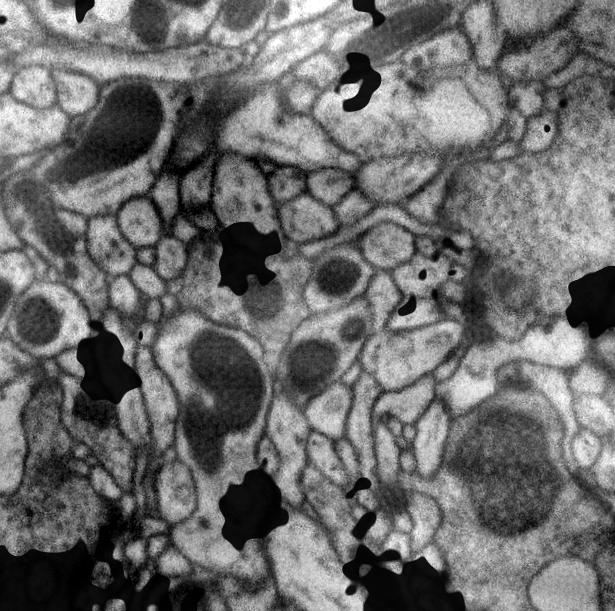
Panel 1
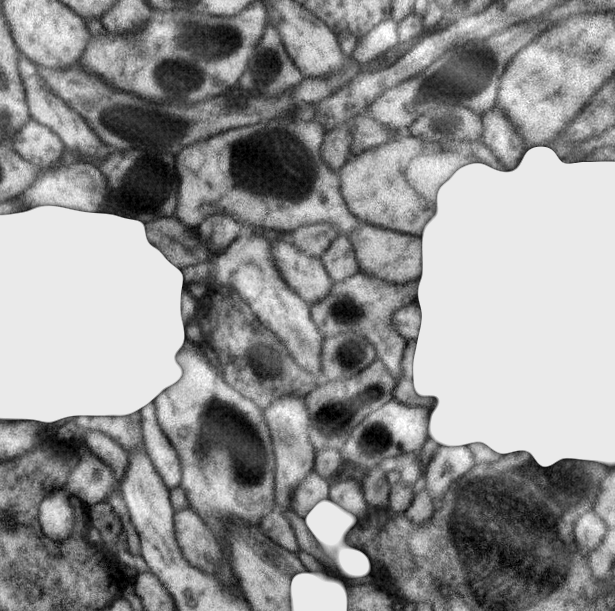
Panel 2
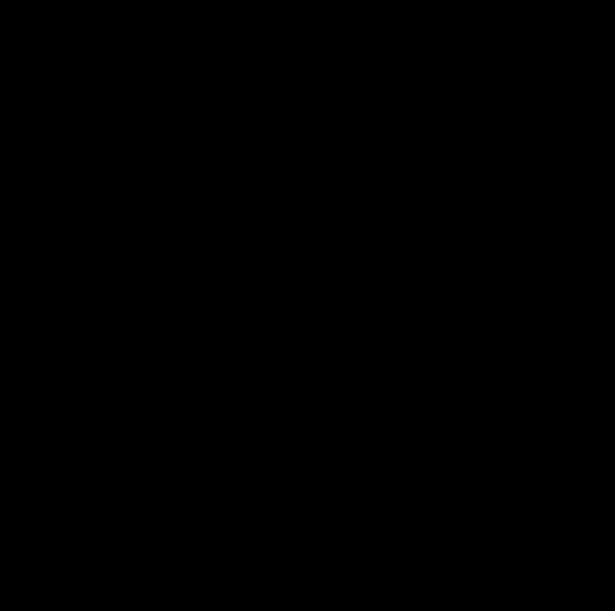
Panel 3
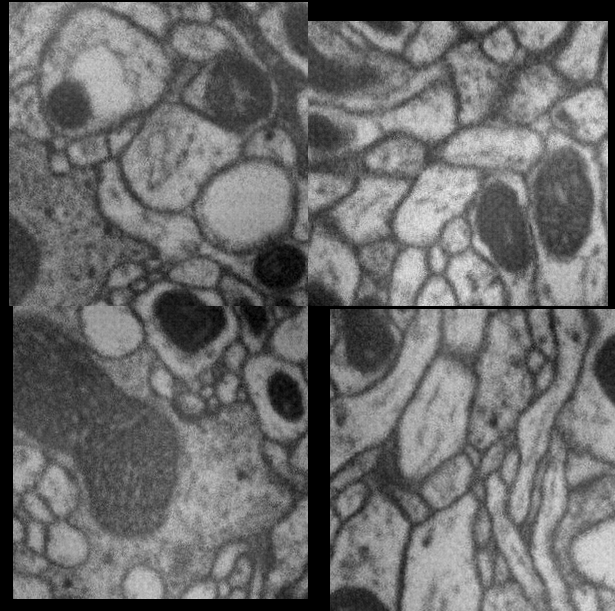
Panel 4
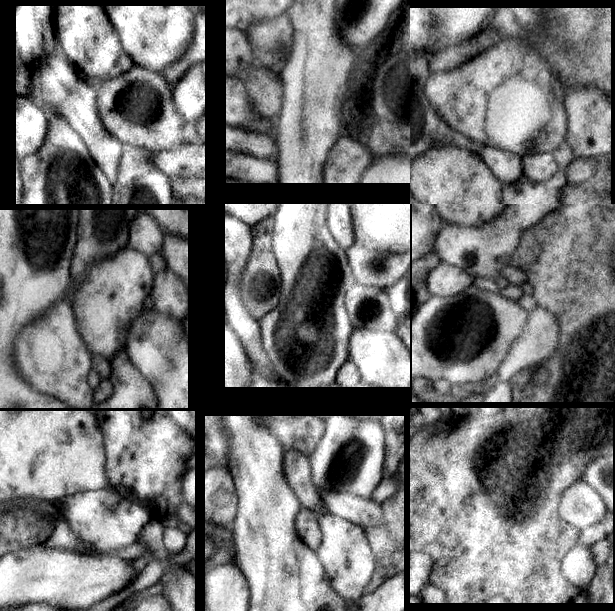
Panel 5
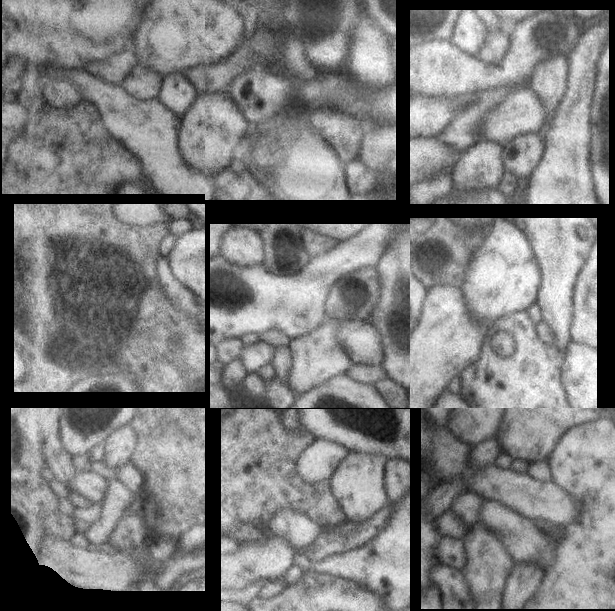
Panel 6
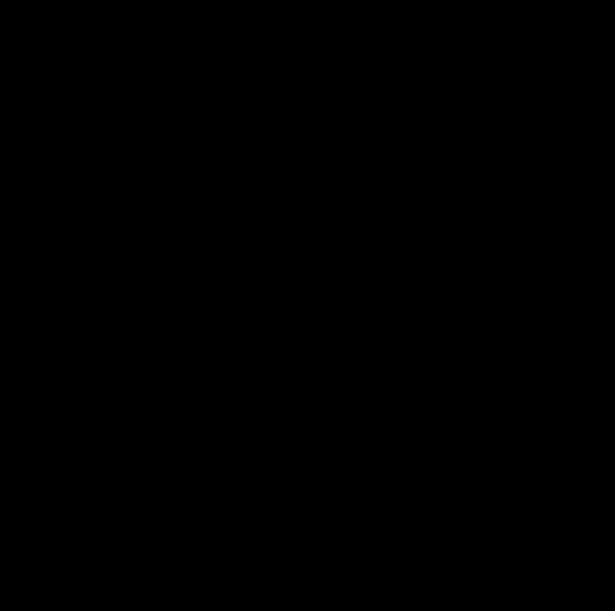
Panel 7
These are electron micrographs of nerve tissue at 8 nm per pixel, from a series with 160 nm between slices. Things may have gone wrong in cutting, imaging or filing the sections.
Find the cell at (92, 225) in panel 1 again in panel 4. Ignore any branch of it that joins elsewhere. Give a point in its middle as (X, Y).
(478, 289)

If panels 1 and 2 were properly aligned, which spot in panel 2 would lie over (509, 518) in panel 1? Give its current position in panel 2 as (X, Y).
(512, 590)

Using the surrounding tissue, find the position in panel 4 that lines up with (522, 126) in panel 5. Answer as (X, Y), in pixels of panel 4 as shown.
(102, 111)

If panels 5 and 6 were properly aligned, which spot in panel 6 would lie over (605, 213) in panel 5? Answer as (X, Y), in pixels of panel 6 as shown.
(81, 154)

